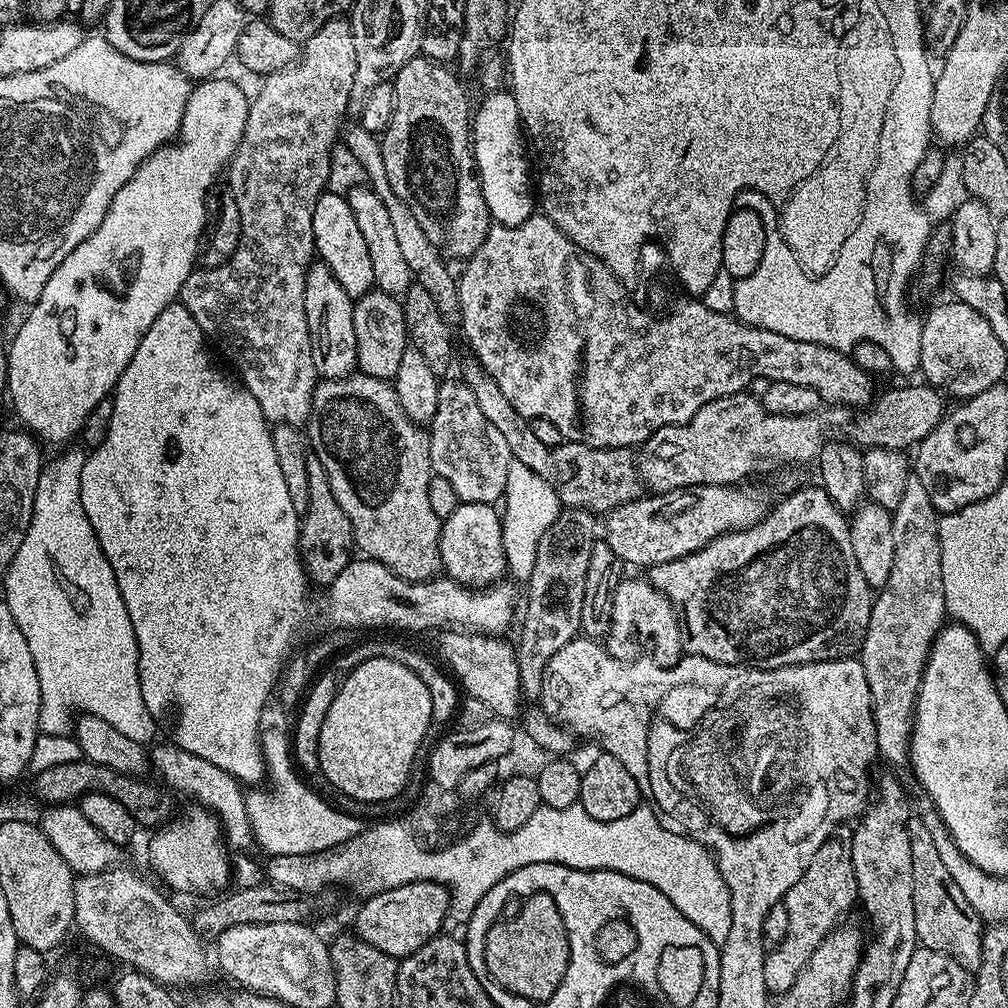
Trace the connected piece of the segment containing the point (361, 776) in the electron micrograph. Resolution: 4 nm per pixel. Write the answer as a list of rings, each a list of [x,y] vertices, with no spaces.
[[[383,654],[375,655],[362,661],[345,680],[339,681],[334,702],[330,702],[330,710],[326,710],[326,722],[322,722],[318,742],[318,772],[335,786],[337,793],[364,803],[382,803],[406,787],[411,768],[421,755],[419,747],[432,714],[430,690],[426,690],[422,678],[402,662]]]

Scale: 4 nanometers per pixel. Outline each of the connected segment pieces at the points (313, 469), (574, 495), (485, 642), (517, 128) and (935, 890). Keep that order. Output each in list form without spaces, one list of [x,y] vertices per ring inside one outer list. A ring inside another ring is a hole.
[[[314,454],[306,458],[306,475],[310,477],[310,502],[300,522],[300,558],[304,561],[304,571],[309,581],[321,580],[332,586],[338,574],[342,574],[342,570],[346,570],[346,566],[354,559],[350,518],[346,518],[346,510],[338,506],[338,498],[334,498],[334,490],[330,490],[330,482],[326,478],[326,470]]]
[[[565,442],[552,449],[552,471],[558,485],[561,505],[569,509],[584,508],[593,514],[607,514],[626,502],[640,499],[642,495],[638,456],[632,448],[593,448],[587,442]]]
[[[444,630],[439,636],[441,656],[439,659],[458,681],[459,687],[467,695],[486,702],[493,717],[512,718],[519,710],[520,704],[522,705],[519,663],[516,661],[513,645],[511,643],[508,645],[499,635],[471,630]]]
[[[492,90],[487,93],[488,96],[484,101],[480,104],[480,109],[475,109],[474,115],[470,120],[470,135],[472,138],[472,151],[474,153],[474,159],[476,161],[476,170],[480,177],[480,193],[484,196],[484,201],[486,202],[486,206],[488,207],[488,215],[491,217],[495,223],[505,224],[506,226],[518,226],[522,222],[526,222],[532,217],[534,214],[534,208],[532,208],[532,196],[534,200],[534,180],[530,175],[528,177],[528,164],[530,168],[530,160],[524,157],[524,148],[526,152],[526,133],[520,122],[520,111],[518,110],[518,102],[516,101],[516,97],[512,95],[511,91],[508,90]]]
[[[913,818],[907,826],[910,859],[914,865],[914,930],[919,947],[938,950],[974,974],[982,966],[982,938],[986,925],[974,906],[970,906],[970,901],[962,895],[958,882],[950,878],[923,818]]]

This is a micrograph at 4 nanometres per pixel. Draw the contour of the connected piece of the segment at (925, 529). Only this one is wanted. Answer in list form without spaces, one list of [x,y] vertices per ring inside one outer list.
[[[915,478],[906,482],[902,500],[892,512],[894,567],[886,586],[875,593],[870,626],[858,653],[860,668],[866,670],[868,698],[872,701],[876,727],[876,751],[892,764],[909,763],[912,715],[916,695],[932,643],[946,623],[942,594],[942,554],[938,542],[940,521],[926,486]]]

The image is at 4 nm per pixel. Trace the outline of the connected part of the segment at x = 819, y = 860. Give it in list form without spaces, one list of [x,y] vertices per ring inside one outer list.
[[[829,838],[825,844],[821,844],[818,854],[810,858],[806,874],[802,874],[802,878],[798,878],[798,882],[794,882],[794,886],[790,886],[790,890],[784,896],[782,903],[786,914],[790,917],[790,930],[786,930],[786,938],[782,938],[782,942],[775,945],[764,957],[764,986],[769,993],[783,994],[790,990],[790,986],[794,986],[798,974],[802,974],[802,970],[810,962],[810,954],[814,954],[814,950],[822,946],[824,939],[843,921],[840,919],[851,910],[852,904],[854,908],[857,903],[852,846],[847,839],[836,839]]]

